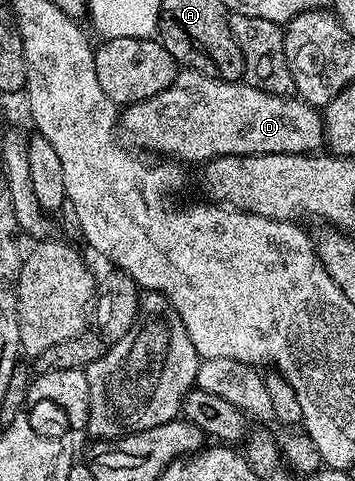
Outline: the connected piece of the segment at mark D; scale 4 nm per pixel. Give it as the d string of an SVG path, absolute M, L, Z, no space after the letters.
M186 68L180 69L173 84L169 84L165 92L157 92L157 96L149 100L134 102L132 106L126 107L121 114L121 130L125 138L127 133L126 141L132 147L140 146L135 147L140 151L156 150L159 154L168 154L171 157L168 159L183 164L206 164L212 158L246 154L311 154L318 151L325 142L322 113L302 98L270 94L256 86L247 85L243 80L226 82Z

